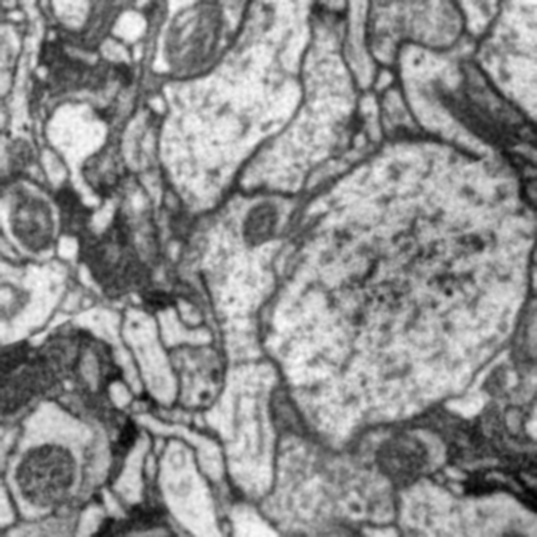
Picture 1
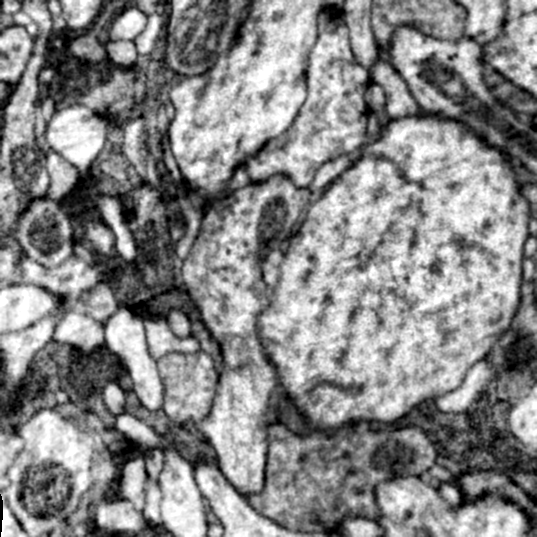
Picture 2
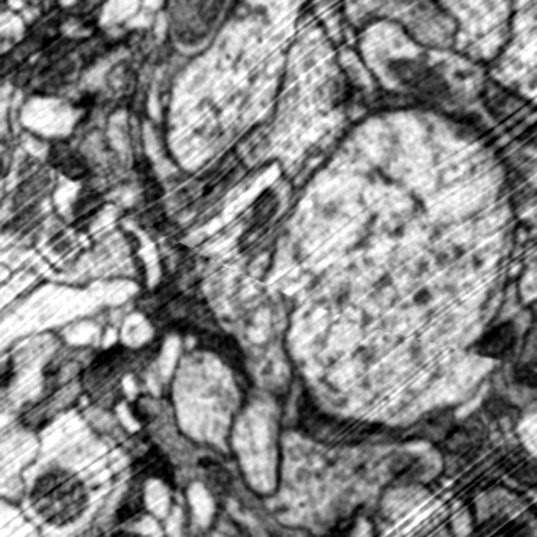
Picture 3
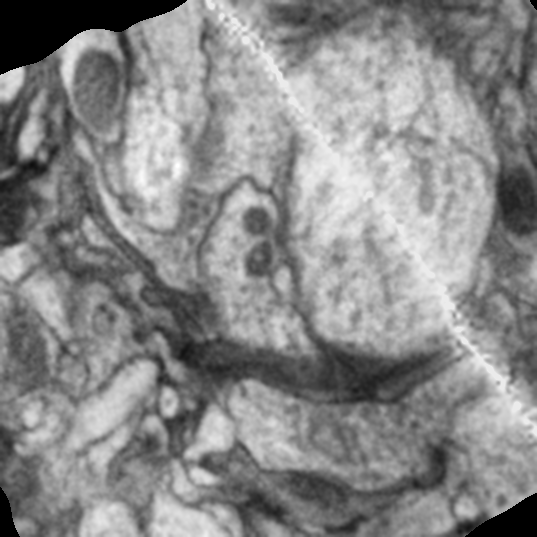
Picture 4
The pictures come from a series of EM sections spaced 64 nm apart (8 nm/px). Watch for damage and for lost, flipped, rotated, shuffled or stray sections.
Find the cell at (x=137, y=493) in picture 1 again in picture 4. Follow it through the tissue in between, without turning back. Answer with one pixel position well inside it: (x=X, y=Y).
(x=278, y=531)

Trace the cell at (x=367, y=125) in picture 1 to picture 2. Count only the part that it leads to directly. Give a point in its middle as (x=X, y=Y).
(x=375, y=95)

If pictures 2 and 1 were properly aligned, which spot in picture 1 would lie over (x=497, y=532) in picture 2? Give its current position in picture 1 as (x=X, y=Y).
(x=503, y=534)

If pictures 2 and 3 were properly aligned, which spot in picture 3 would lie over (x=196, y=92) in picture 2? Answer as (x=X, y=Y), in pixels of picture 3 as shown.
(x=192, y=74)

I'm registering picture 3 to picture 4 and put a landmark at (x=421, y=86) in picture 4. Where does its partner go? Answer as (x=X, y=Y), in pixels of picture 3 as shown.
(x=476, y=199)

